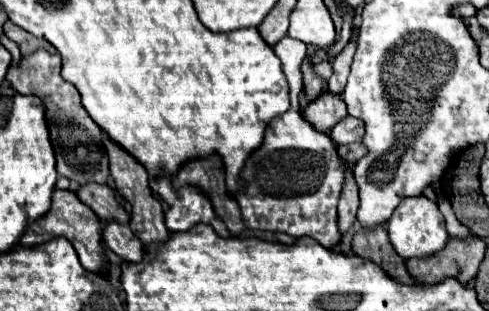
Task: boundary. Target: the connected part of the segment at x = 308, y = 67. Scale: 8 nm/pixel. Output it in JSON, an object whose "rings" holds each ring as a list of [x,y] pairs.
{"rings":[[[308,59],[302,61],[300,69],[302,69],[302,81],[304,81],[302,91],[304,91],[308,101],[314,101],[324,91],[324,81],[314,73],[314,67],[312,67],[312,63]]]}

